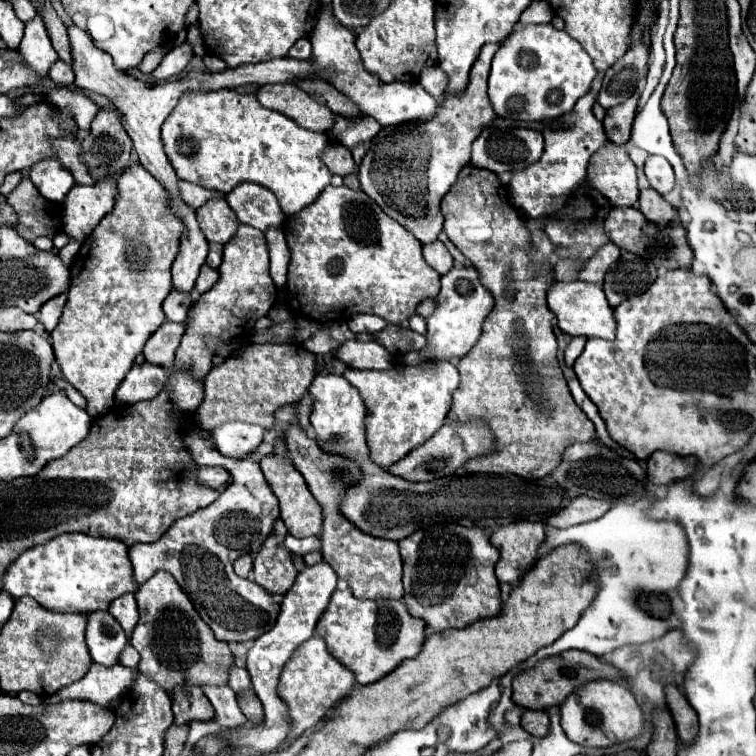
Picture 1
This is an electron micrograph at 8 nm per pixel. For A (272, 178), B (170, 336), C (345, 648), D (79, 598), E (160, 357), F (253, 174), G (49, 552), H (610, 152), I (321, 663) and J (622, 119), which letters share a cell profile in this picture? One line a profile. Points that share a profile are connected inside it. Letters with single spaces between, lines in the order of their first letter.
A F
B E
C
D G
H
I
J

